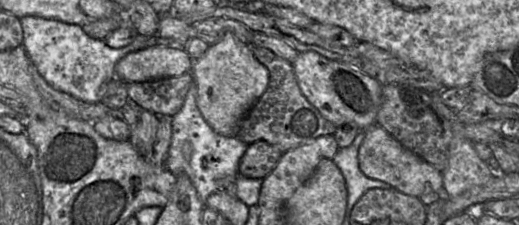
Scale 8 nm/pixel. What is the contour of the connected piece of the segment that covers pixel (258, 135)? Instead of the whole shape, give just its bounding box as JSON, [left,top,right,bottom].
[236,46,337,153]

